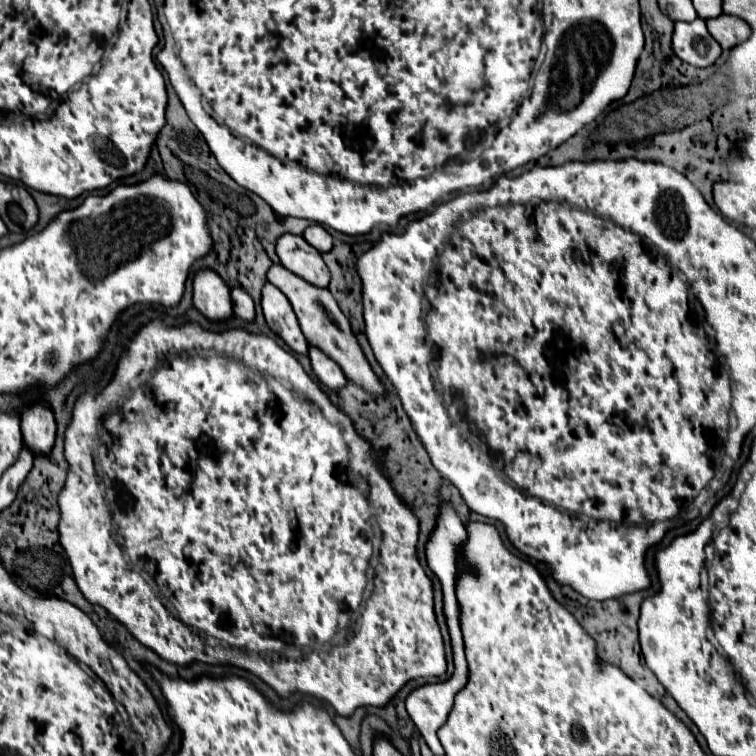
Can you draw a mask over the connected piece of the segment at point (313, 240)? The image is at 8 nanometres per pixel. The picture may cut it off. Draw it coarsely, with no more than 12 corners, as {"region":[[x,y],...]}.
{"region":[[319,224],[305,228],[305,238],[319,252],[333,246],[329,232]]}

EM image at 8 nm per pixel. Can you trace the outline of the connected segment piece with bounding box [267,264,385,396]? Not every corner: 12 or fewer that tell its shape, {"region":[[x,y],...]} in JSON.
{"region":[[279,264],[267,280],[291,302],[307,342],[383,396],[327,288]]}

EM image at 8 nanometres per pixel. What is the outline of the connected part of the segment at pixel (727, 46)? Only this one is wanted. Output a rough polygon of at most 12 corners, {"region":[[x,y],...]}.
{"region":[[737,16],[707,20],[723,50],[745,42],[751,28]]}

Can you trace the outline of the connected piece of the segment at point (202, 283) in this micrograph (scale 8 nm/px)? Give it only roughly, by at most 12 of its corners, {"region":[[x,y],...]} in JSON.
{"region":[[215,270],[193,276],[193,306],[209,320],[233,314],[229,286]]}

